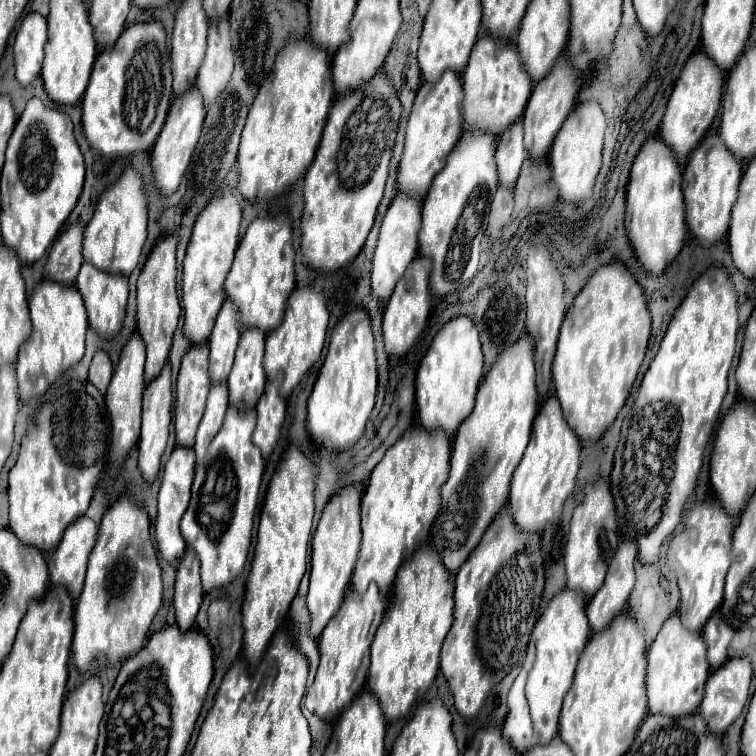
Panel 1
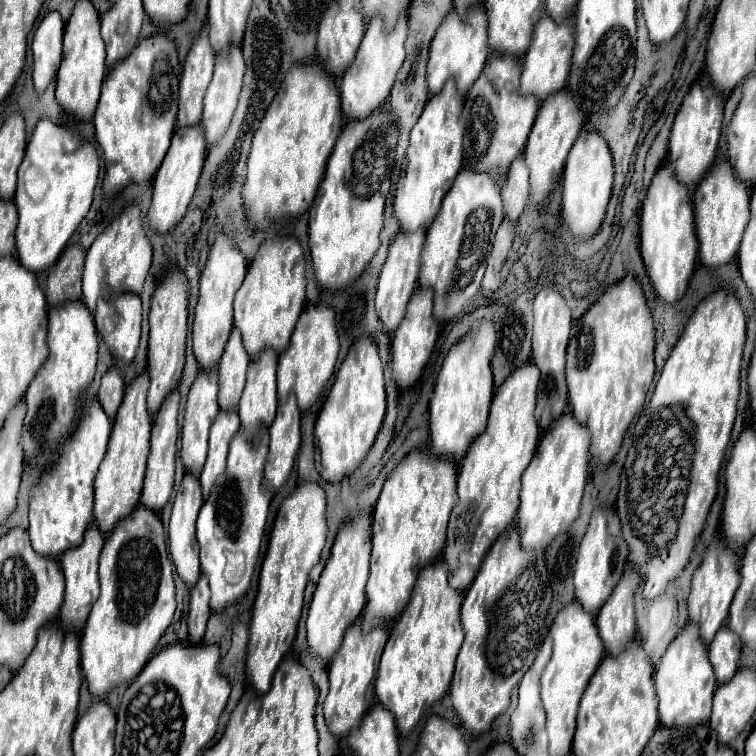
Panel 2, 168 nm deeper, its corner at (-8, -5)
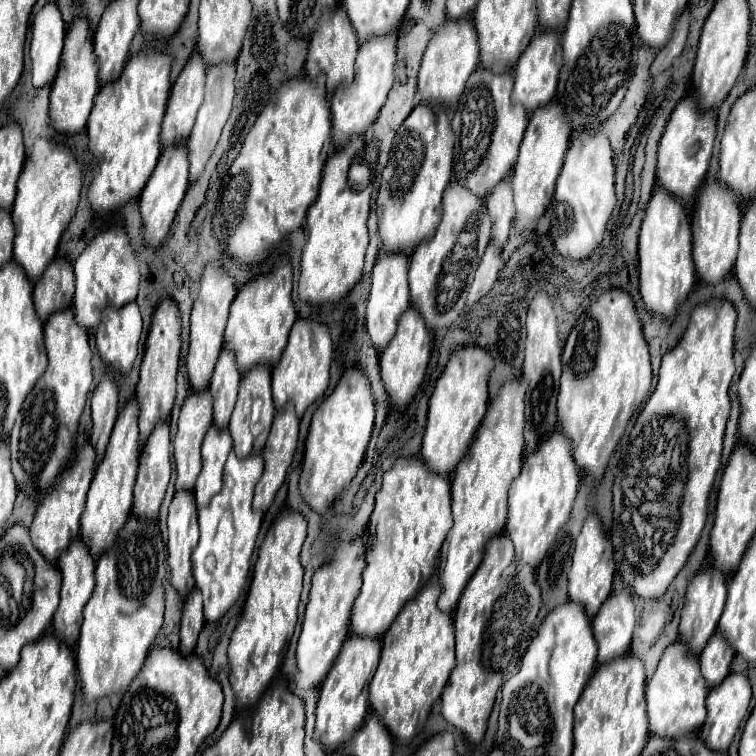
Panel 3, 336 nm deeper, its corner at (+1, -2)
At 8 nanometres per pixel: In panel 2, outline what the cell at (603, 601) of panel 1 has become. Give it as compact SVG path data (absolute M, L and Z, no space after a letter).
M627 569L597 615L599 637L603 639L605 651L609 655L621 653L635 635L633 595L639 583L641 583L641 575L635 569Z

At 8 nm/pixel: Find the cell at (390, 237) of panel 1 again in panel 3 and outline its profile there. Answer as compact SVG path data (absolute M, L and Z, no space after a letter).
M380 254L380 258L374 266L372 290L370 290L370 298L368 298L368 310L366 310L366 330L368 330L372 346L378 352L382 352L388 346L388 342L394 338L398 320L404 314L404 310L410 306L408 266L410 266L408 254Z

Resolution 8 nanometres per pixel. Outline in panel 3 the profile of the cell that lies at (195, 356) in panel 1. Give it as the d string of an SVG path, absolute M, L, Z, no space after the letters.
M208 390L192 392L182 410L178 432L174 438L174 462L176 462L176 490L194 490L196 478L202 470L200 446L212 426L212 396Z

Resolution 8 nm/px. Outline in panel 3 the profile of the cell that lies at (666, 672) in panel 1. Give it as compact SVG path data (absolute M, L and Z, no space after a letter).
M674 642L666 648L658 670L648 680L646 686L646 702L648 702L648 720L650 732L660 738L680 738L690 734L702 726L706 720L706 682L698 670L698 658L690 656L688 646L682 642Z

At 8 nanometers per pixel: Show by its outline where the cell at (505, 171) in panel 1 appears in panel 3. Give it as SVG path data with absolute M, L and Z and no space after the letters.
M504 178L494 188L494 192L486 200L486 208L492 220L492 244L496 246L496 250L502 250L504 242L508 240L508 232L512 228L512 218L514 218L510 178Z

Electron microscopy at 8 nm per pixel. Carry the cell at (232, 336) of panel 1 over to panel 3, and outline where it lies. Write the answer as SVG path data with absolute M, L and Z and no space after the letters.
M222 350L216 362L210 386L208 386L214 398L214 426L216 428L226 428L230 422L234 404L236 404L240 378L242 376L238 372L234 354L230 350Z

